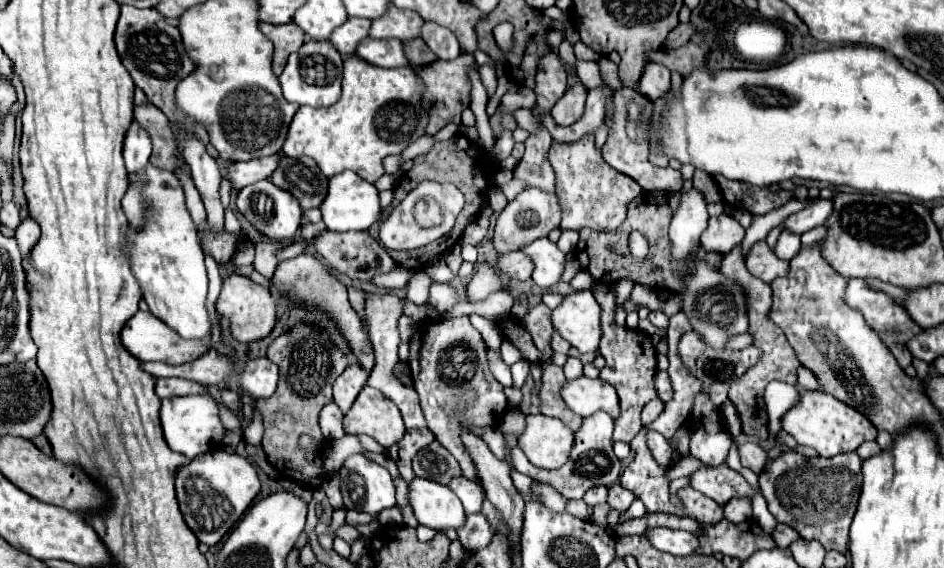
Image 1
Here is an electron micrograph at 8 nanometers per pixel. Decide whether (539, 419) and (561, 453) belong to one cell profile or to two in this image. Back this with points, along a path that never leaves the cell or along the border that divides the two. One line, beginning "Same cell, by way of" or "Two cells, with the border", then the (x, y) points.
Same cell, by way of (540, 440)

